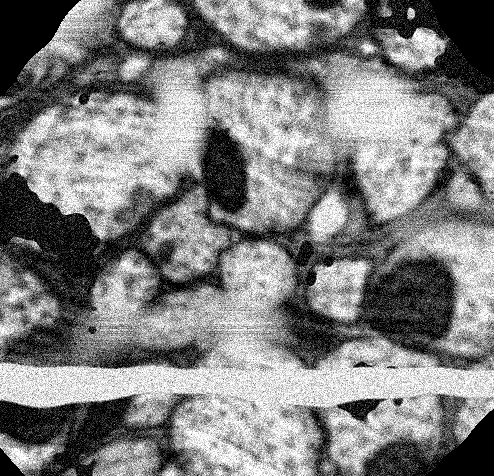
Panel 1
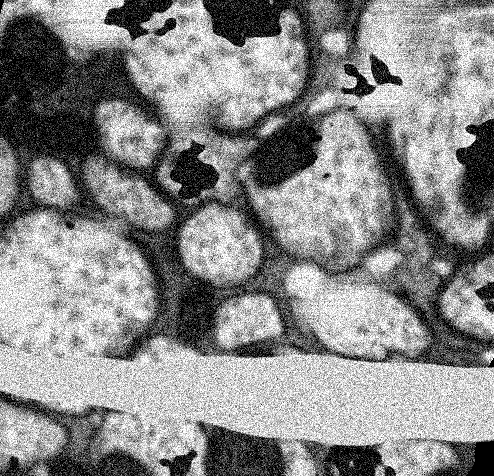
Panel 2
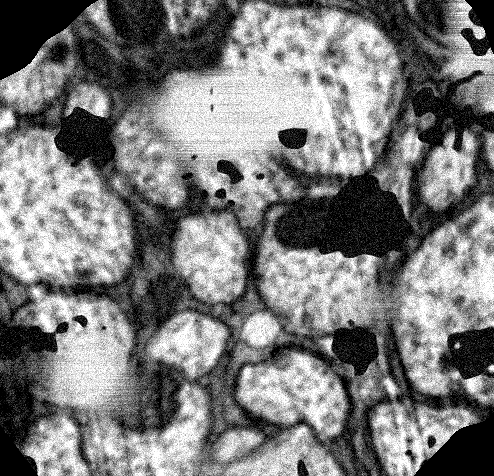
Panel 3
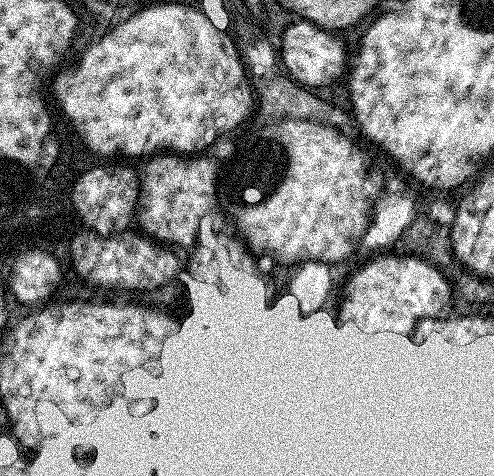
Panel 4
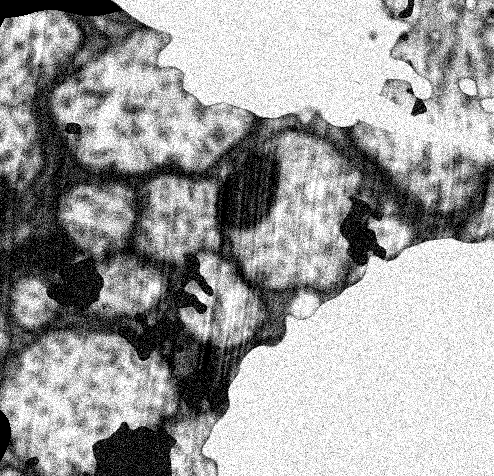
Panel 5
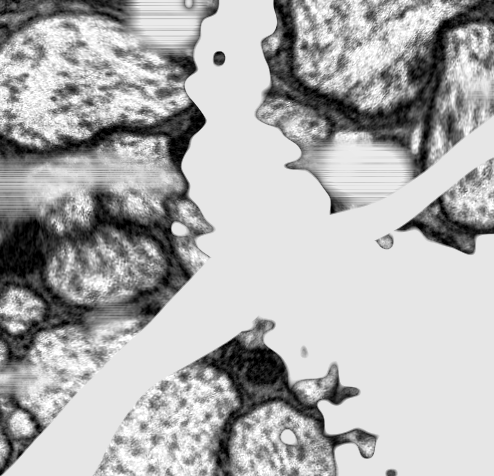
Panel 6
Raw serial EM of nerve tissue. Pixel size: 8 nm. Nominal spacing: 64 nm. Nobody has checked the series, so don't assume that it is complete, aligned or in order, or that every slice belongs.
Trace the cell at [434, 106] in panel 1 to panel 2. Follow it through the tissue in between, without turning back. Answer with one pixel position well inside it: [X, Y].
[369, 322]

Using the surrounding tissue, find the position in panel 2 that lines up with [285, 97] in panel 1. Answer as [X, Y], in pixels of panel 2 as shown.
[375, 193]

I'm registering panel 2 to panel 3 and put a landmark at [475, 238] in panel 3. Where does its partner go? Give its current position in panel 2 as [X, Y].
[438, 57]

